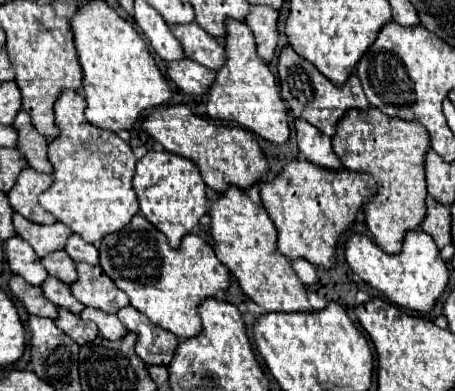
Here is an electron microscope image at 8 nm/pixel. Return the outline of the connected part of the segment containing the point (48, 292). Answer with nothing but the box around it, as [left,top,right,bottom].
[41,277,85,315]

